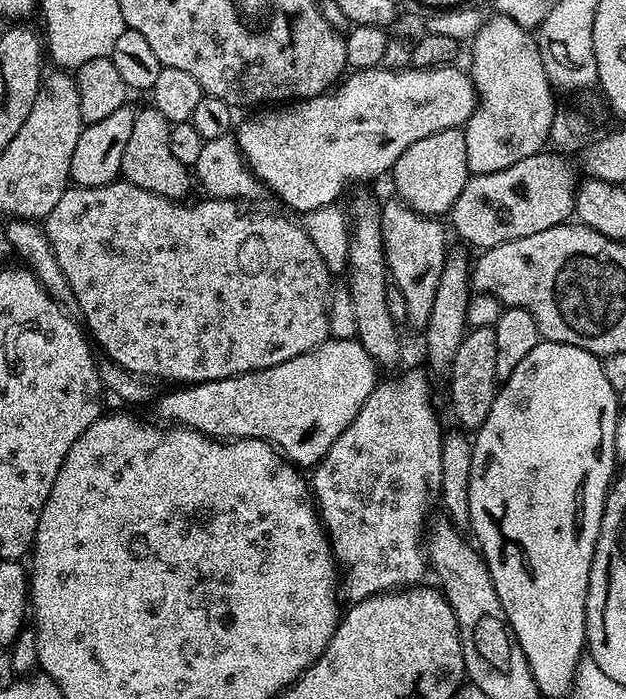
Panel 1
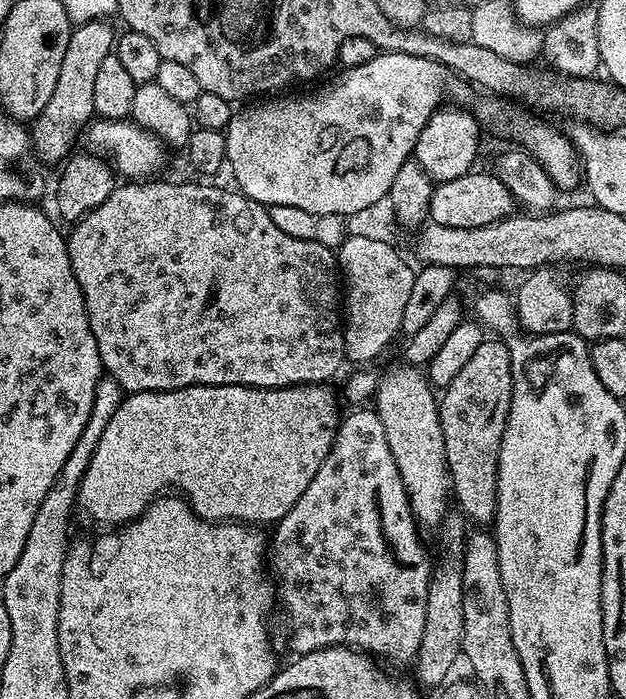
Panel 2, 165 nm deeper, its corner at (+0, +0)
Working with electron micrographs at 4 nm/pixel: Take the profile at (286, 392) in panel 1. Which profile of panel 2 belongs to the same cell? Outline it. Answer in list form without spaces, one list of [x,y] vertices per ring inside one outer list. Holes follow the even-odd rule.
[[[199,384],[193,388],[179,388],[173,392],[134,392],[125,395],[124,401],[118,406],[114,418],[102,430],[102,438],[98,438],[98,446],[90,458],[90,466],[86,466],[86,474],[82,474],[80,489],[76,495],[79,511],[84,511],[92,520],[104,524],[100,526],[123,526],[138,519],[148,509],[153,500],[175,490],[203,520],[213,522],[239,522],[253,526],[275,525],[302,498],[306,486],[310,486],[314,474],[318,474],[318,466],[330,454],[330,446],[340,427],[342,411],[336,405],[336,396],[323,384],[295,384],[289,388],[251,388],[241,384],[215,384],[206,386]]]

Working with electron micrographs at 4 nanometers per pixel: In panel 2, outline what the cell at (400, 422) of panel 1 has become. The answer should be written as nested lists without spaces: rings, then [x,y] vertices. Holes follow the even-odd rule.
[[[352,410],[349,416],[347,413],[341,419],[334,442],[330,446],[330,454],[326,454],[322,466],[318,466],[318,474],[314,474],[310,486],[306,486],[302,498],[294,502],[291,510],[275,525],[274,531],[276,533],[270,536],[270,572],[278,589],[279,607],[281,609],[284,607],[284,624],[289,628],[288,644],[293,648],[293,653],[303,654],[323,648],[343,646],[371,654],[381,661],[397,660],[400,664],[411,665],[416,660],[422,642],[423,626],[426,624],[427,590],[428,583],[431,581],[433,561],[430,556],[428,560],[428,552],[420,541],[421,529],[412,513],[404,483],[398,474],[398,466],[394,466],[394,454],[390,454],[390,446],[386,442],[386,430],[382,430],[382,422],[375,410]]]

